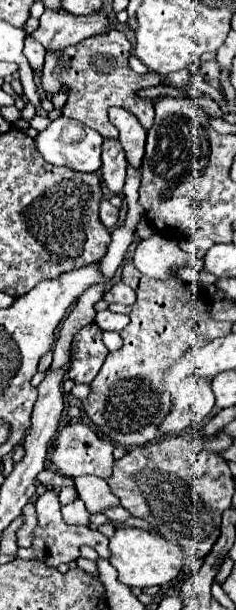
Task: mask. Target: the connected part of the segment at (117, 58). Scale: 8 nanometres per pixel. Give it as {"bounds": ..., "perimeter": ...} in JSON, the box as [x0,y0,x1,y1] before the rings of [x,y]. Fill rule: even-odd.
{"bounds":[41,29,161,139],"perimeter":[[[111,29],[101,35],[91,35],[65,49],[47,51],[45,65],[41,69],[41,85],[51,95],[67,87],[69,89],[67,103],[62,109],[62,114],[95,129],[103,139],[117,139],[117,129],[111,125],[108,118],[108,109],[115,105],[127,107],[130,112],[138,112],[139,122],[145,130],[149,130],[154,123],[154,103],[152,100],[140,98],[137,92],[159,85],[161,79],[157,73],[147,75],[131,73],[127,65],[129,55],[131,55],[131,43],[127,41],[125,33]]]}

